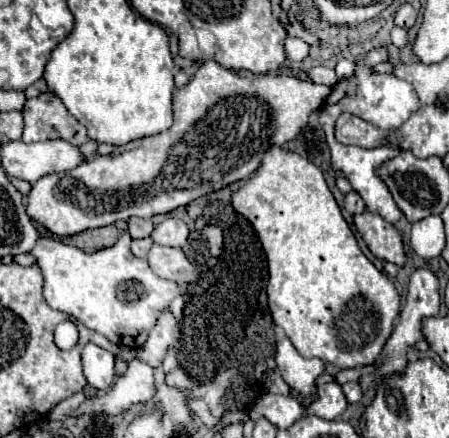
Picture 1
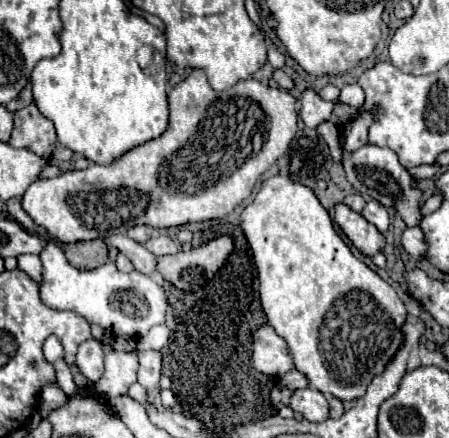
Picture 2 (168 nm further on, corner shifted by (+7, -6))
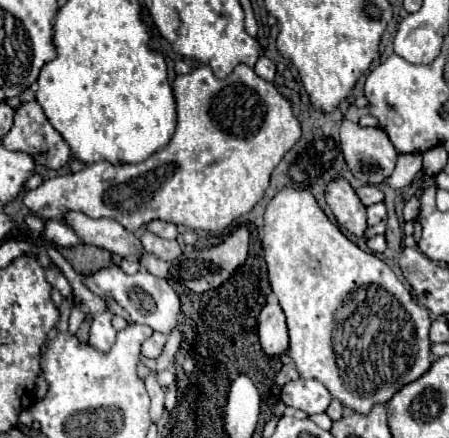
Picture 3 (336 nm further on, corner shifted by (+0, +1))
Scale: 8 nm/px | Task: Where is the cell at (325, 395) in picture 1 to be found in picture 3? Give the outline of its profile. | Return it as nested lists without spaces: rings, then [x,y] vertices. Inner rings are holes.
[[[297,379],[283,387],[281,399],[285,405],[305,411],[307,415],[325,413],[331,403],[331,393],[315,379]]]

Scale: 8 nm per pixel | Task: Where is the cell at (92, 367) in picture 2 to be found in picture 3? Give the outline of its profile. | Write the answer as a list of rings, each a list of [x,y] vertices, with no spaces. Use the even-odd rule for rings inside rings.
[[[105,311],[93,317],[91,327],[89,327],[89,345],[95,351],[107,353],[107,349],[111,349],[111,345],[115,343],[115,335],[117,331],[111,325],[111,311]]]

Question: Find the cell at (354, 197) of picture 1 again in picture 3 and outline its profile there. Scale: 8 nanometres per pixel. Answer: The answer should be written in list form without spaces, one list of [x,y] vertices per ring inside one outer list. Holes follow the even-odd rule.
[[[365,185],[365,187],[359,187],[357,189],[357,195],[359,195],[359,199],[363,201],[363,205],[373,205],[373,203],[379,203],[379,201],[383,201],[383,193],[375,187],[375,185]]]

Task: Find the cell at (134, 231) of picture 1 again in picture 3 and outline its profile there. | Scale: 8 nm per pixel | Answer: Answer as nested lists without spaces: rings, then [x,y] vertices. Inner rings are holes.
[[[151,221],[145,225],[145,229],[163,237],[163,239],[177,239],[177,235],[179,235],[177,227],[173,223],[167,223],[167,221]]]

